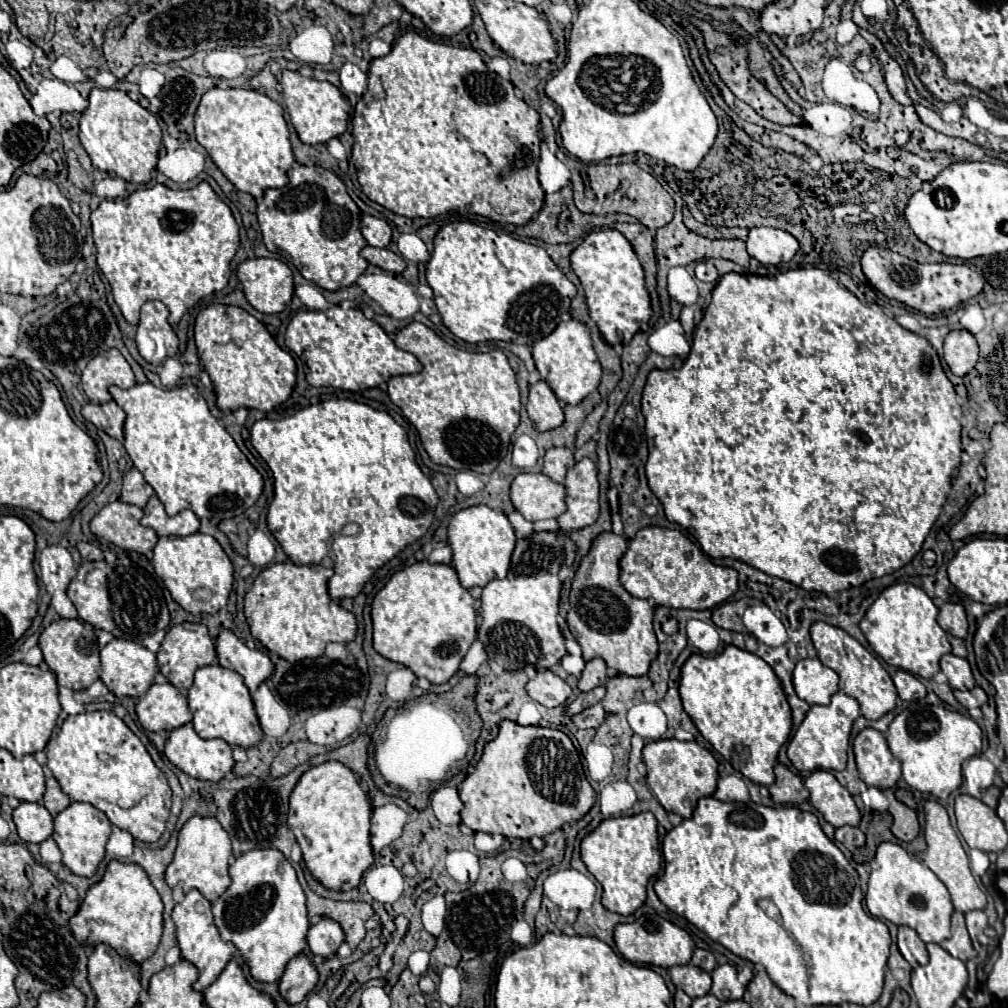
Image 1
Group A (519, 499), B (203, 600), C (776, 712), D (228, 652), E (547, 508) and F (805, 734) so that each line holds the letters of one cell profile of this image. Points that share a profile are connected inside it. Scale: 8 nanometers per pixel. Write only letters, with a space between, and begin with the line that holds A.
A E
B
C
D
F

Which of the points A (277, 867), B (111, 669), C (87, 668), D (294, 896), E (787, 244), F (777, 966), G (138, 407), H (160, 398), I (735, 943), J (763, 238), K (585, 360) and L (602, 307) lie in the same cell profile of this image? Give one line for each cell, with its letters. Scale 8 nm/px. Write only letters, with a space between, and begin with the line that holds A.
A D
B
C
E J
F I
G H
K
L

